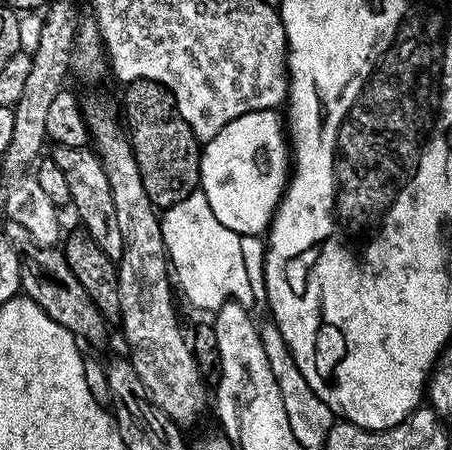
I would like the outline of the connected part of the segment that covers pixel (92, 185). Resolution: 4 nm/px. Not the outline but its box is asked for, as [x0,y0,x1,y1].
[49,146,123,261]

